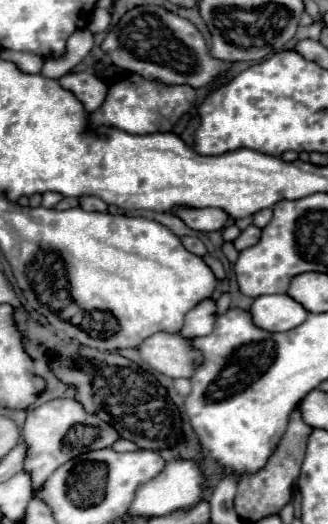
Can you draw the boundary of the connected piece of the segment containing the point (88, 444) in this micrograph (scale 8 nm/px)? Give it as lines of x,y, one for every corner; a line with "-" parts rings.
77,399
47,401
41,407
29,411
23,427
23,441
29,447
25,471
31,471
33,487
39,489
59,465
67,463
73,457
79,457
81,453
111,447
117,439
121,439
119,433
109,423
103,423
97,415
83,411
83,405

